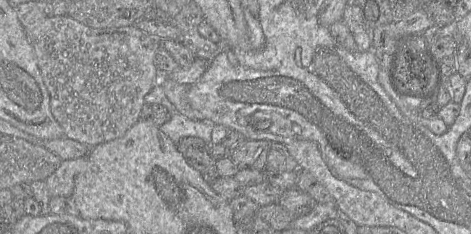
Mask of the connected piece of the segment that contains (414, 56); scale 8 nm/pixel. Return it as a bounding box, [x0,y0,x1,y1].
[391,34,439,99]

